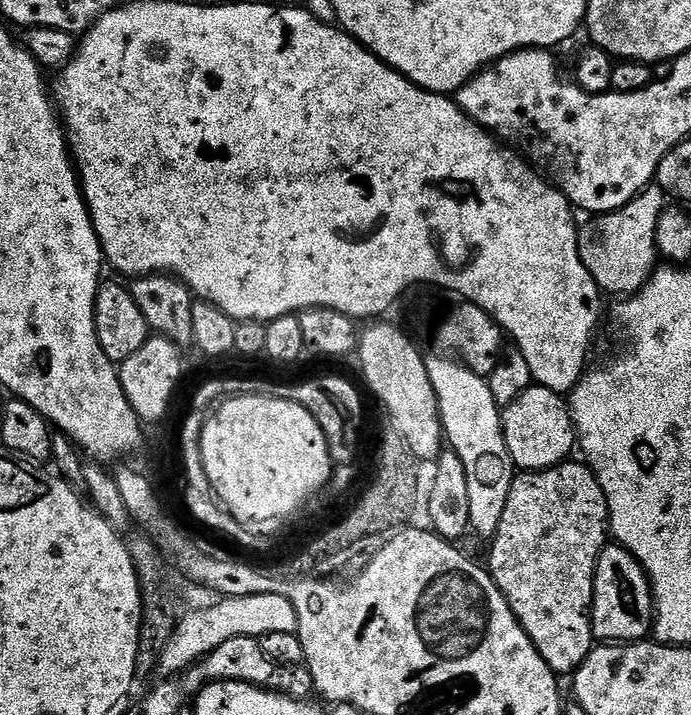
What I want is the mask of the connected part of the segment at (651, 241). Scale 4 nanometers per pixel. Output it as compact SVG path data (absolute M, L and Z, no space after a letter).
M653 182L639 196L635 196L624 210L605 213L595 219L597 221L590 232L594 240L580 244L579 256L601 291L628 296L638 292L645 284L658 262L656 228L665 206L666 193L660 184Z

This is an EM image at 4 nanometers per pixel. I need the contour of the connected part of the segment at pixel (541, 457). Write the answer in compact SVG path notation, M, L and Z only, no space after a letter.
M531 386L516 400L503 405L504 441L510 450L513 465L520 470L550 468L565 461L578 444L576 428L572 424L572 410L561 393Z

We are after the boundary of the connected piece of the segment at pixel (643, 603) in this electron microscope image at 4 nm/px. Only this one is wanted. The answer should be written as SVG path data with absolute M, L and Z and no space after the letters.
M619 542L605 543L596 563L592 595L592 630L600 638L628 638L640 628L643 620L652 620L654 601L647 572L632 553Z

